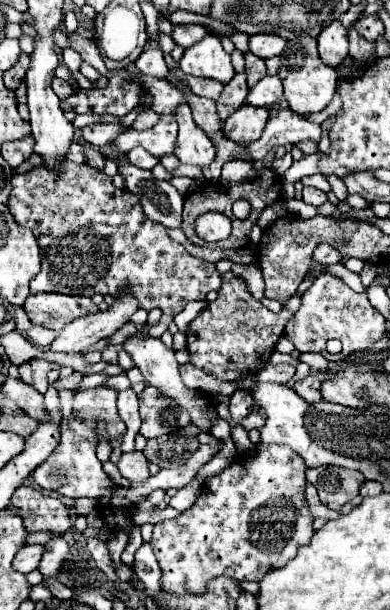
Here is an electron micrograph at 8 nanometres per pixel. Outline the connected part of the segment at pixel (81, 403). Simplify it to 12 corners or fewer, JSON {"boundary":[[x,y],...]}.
{"boundary":[[97,386],[75,394],[73,414],[103,418],[109,438],[121,438],[115,390]]}

